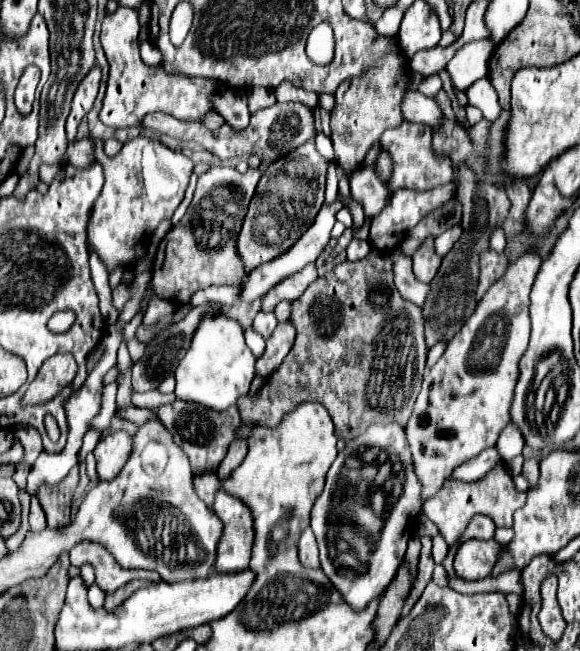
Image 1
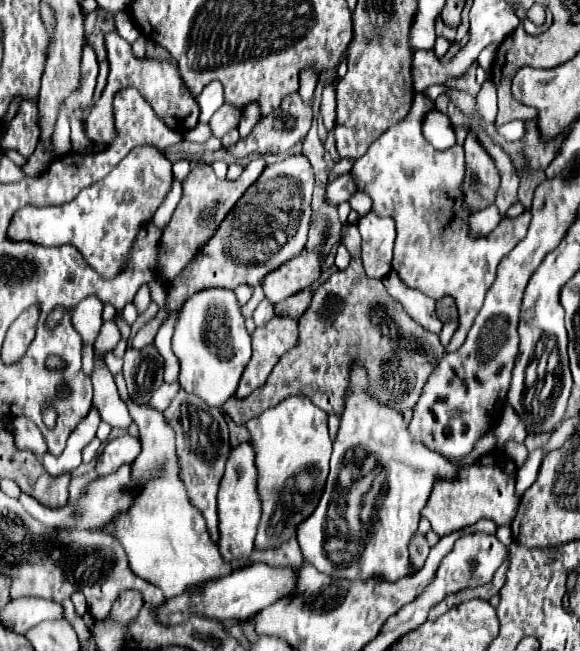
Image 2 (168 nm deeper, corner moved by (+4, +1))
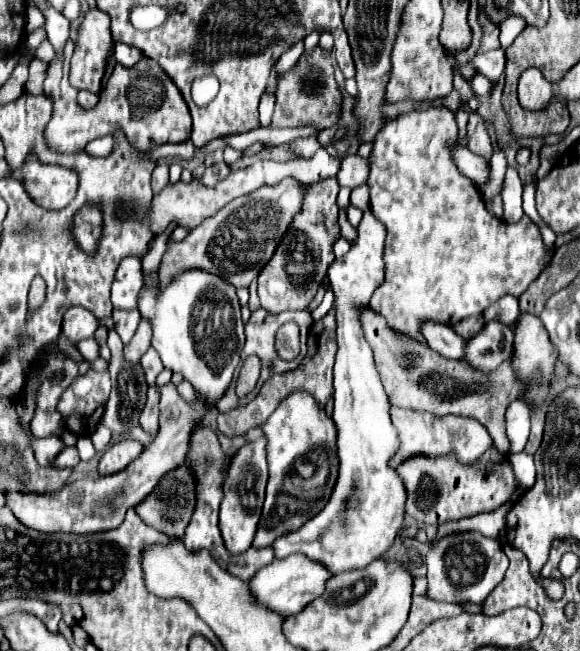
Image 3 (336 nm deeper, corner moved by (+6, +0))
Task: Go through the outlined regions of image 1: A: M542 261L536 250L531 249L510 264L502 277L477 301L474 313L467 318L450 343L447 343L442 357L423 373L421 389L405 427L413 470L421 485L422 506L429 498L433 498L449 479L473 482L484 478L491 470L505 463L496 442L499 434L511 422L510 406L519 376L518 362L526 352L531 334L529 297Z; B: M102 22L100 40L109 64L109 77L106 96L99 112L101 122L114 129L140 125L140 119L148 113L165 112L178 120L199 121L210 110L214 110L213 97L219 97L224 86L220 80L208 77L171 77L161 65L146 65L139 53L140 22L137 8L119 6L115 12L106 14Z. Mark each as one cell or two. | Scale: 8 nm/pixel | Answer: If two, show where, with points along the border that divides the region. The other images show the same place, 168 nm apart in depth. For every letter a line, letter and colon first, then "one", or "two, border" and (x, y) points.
A: two, border (495, 445), (482, 449), (474, 457), (461, 463), (453, 471), (450, 476), (451, 478)
B: one

